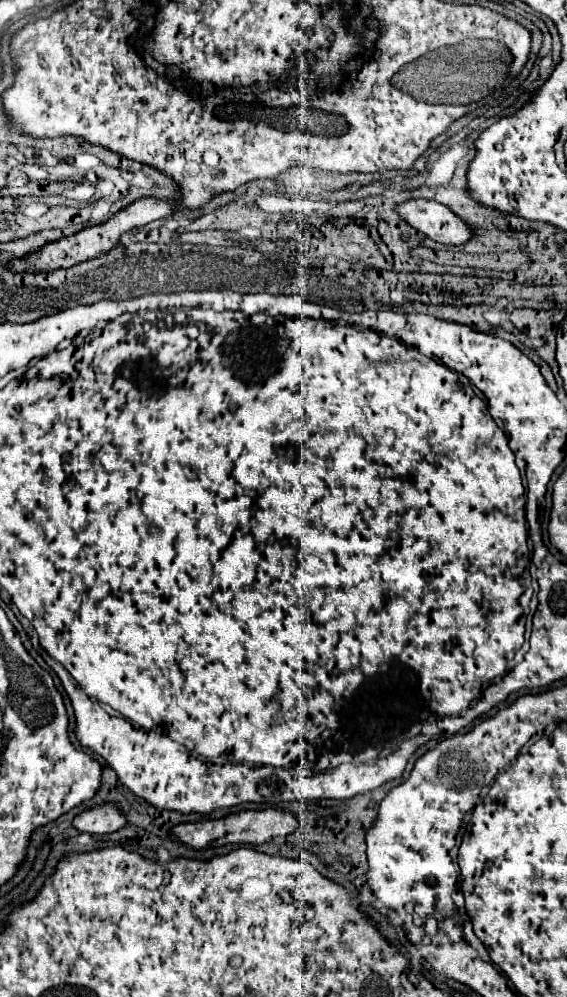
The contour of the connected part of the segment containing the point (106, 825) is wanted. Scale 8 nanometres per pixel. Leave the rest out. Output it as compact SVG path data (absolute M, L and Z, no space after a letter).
M102 805L102 807L96 807L96 809L76 815L72 825L78 831L90 833L90 835L112 833L126 825L126 815L116 805Z

